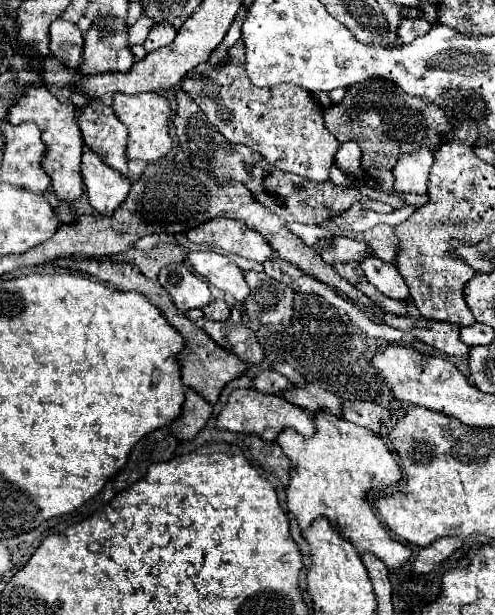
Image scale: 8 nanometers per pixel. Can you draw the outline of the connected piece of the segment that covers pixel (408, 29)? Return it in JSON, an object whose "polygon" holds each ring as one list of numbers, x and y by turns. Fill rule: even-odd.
{"polygon":[[403,17,399,27,397,27,397,35,403,43,411,43,415,37,425,35,431,29,431,25,425,19,407,19]]}

